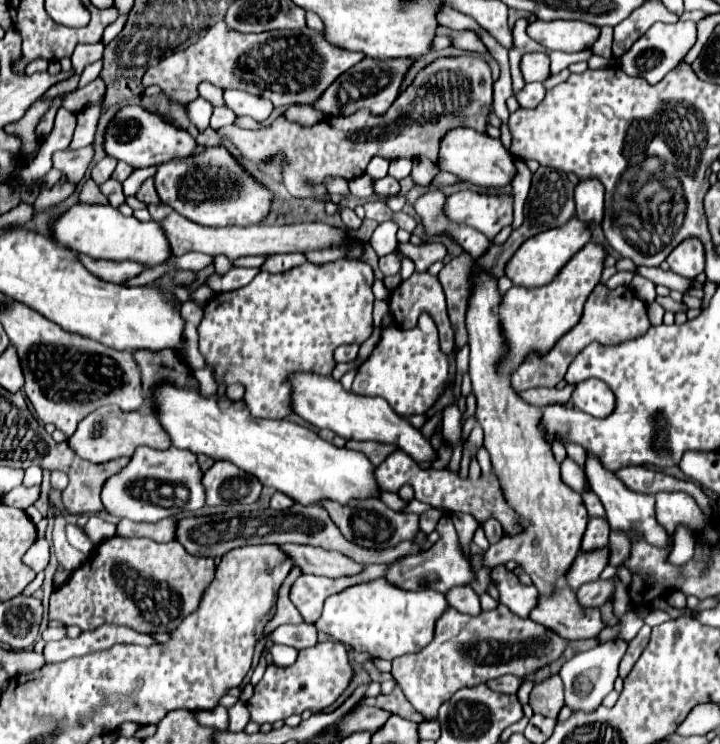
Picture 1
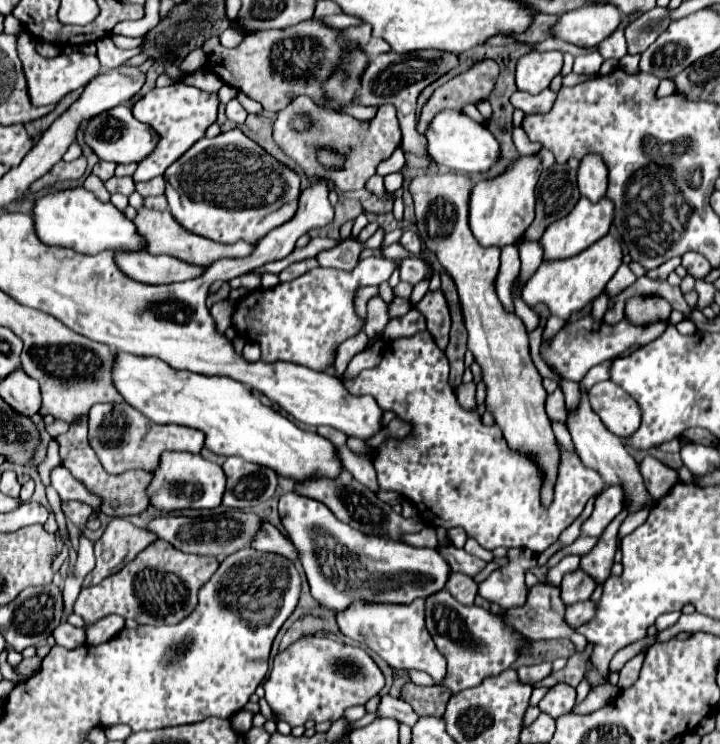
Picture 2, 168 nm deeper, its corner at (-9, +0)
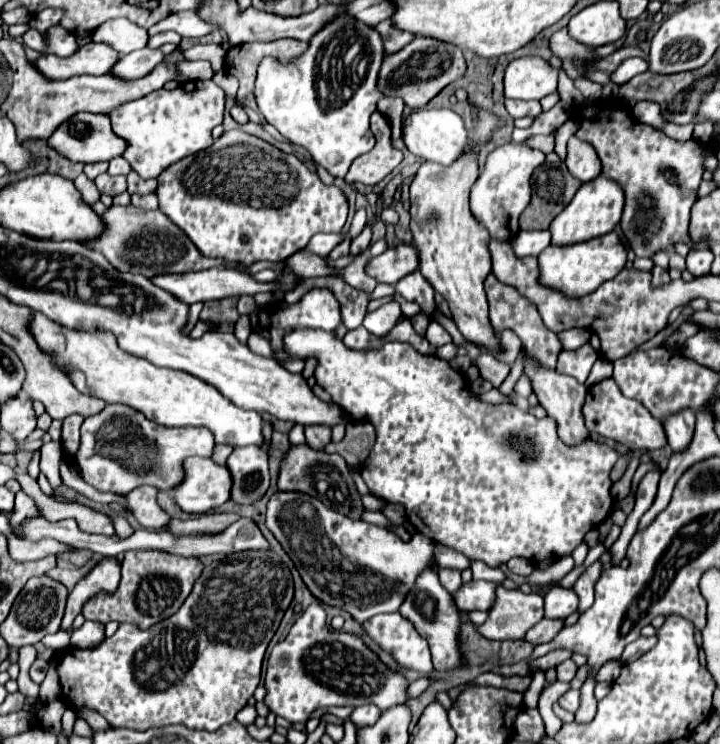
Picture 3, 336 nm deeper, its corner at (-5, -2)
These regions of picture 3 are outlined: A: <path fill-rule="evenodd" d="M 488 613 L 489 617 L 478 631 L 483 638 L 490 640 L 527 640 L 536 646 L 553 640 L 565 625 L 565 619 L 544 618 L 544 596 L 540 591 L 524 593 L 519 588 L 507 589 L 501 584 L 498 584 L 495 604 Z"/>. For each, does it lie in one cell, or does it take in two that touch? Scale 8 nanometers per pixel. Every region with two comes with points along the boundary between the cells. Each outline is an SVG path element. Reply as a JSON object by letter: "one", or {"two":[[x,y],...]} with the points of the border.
{"A":{"two":[[544,618],[539,620],[523,636],[524,639]]}}

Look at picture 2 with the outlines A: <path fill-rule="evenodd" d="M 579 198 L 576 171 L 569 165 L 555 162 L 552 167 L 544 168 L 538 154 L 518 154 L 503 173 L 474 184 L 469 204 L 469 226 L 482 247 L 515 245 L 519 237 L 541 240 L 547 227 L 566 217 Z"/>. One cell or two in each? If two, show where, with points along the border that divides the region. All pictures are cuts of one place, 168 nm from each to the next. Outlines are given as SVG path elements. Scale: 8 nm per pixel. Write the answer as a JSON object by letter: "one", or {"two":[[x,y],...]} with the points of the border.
{"A":{"two":[[544,168],[538,176],[535,185],[533,218],[526,227],[524,236]]}}

